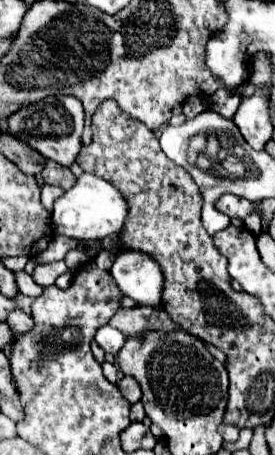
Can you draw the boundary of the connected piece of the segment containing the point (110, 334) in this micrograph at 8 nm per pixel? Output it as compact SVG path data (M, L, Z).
M107 324L107 326L103 326L103 328L97 330L95 342L97 342L105 352L117 354L117 352L123 348L123 344L125 344L125 336L123 336L119 330L115 330L113 326Z

